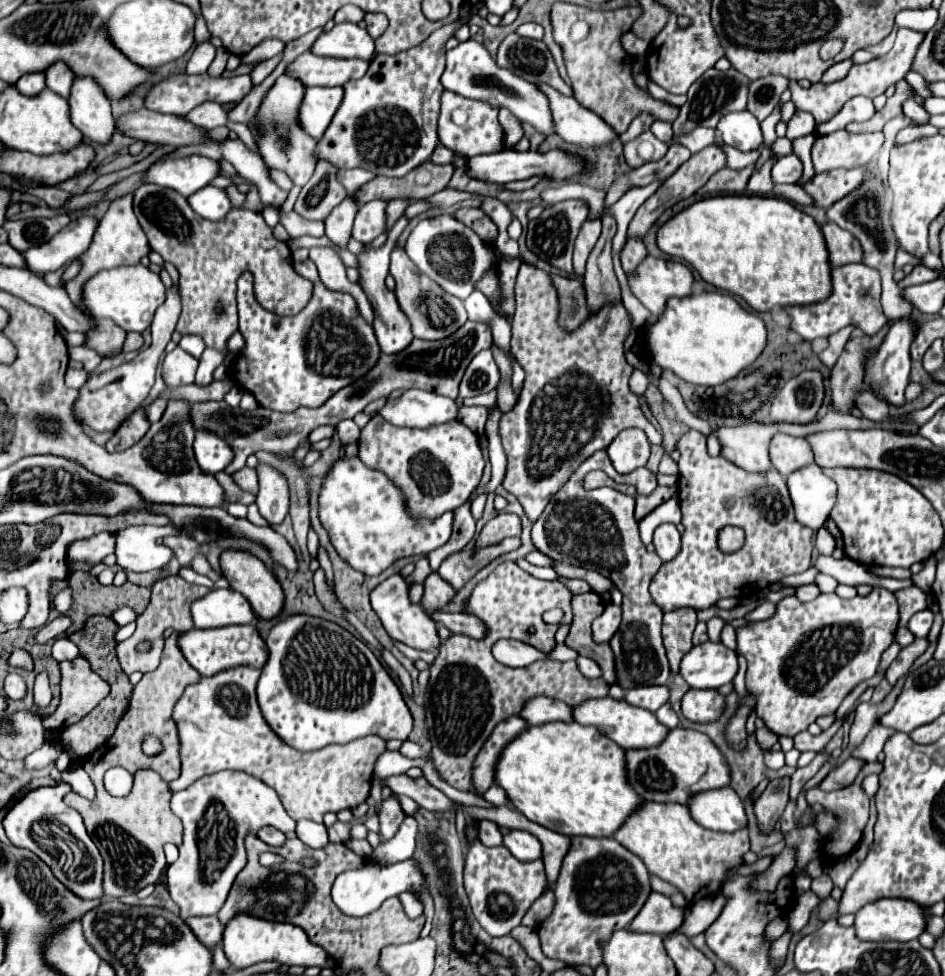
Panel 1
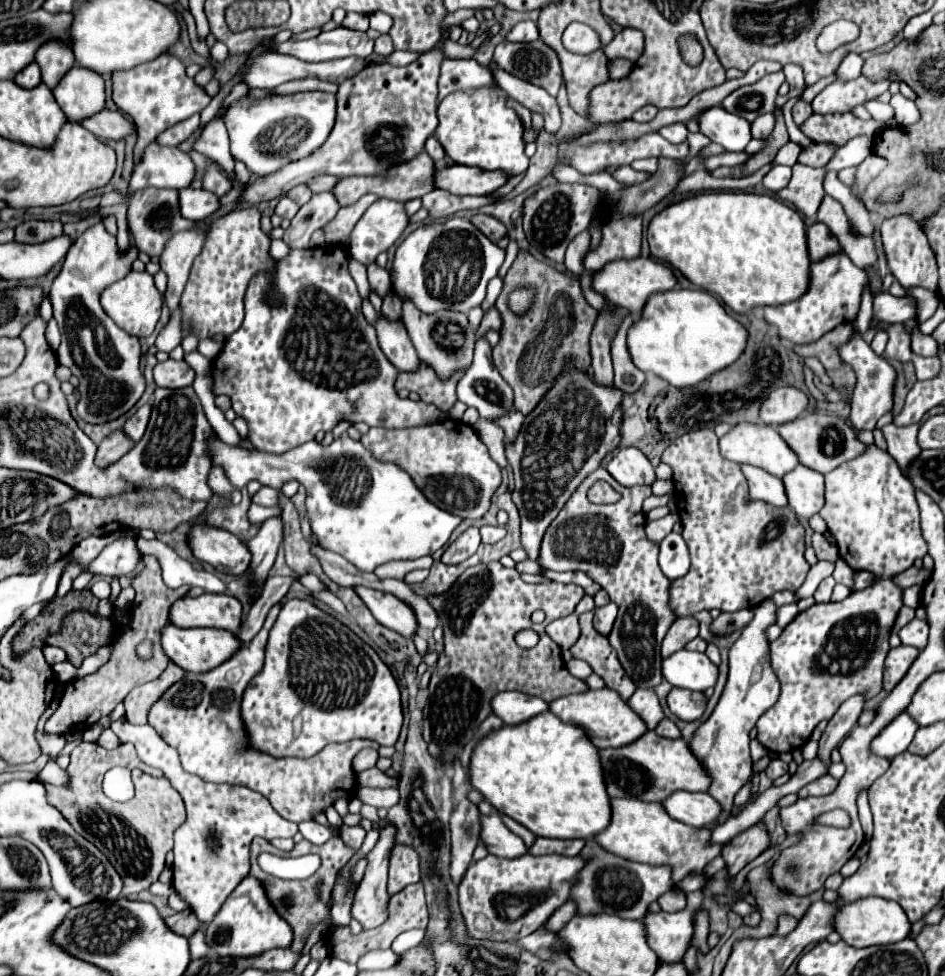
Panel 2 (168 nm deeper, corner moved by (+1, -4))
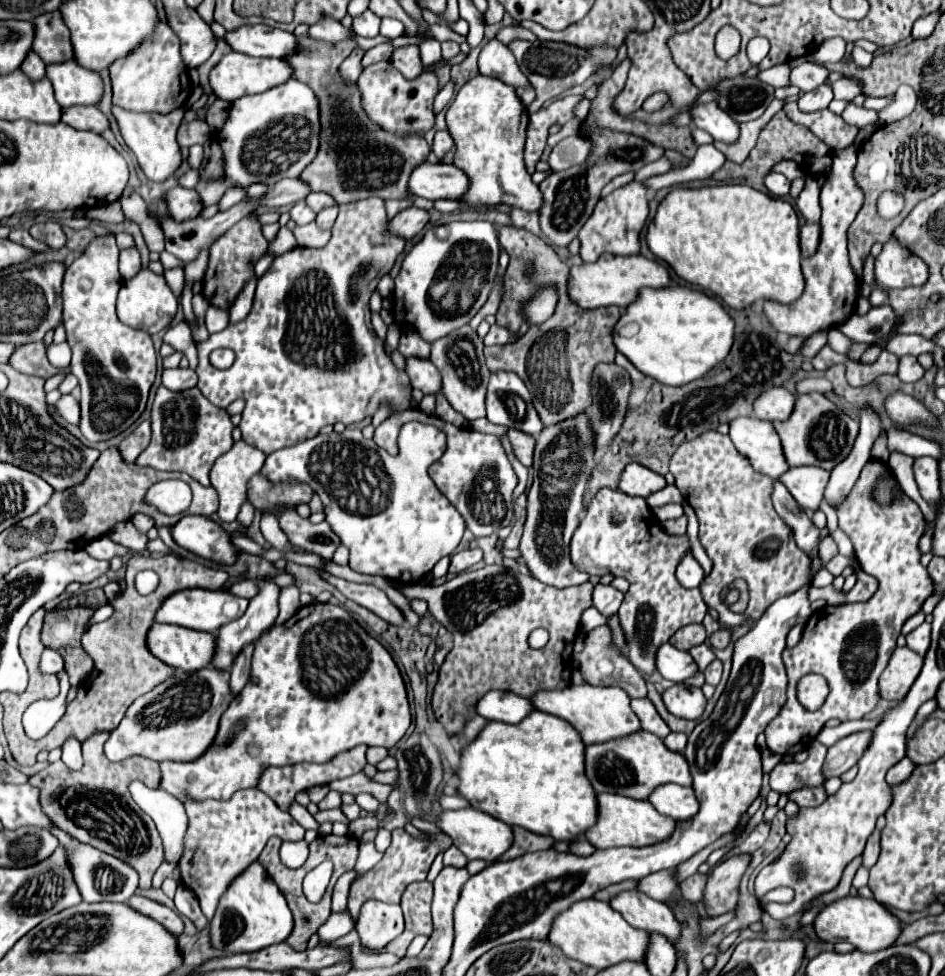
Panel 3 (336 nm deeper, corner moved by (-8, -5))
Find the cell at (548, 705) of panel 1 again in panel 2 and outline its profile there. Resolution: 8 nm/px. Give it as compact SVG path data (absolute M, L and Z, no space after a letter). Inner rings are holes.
M505 690L491 698L491 710L495 716L499 716L505 724L515 726L525 722L527 718L533 718L541 712L545 712L549 706L541 698L533 698L523 692Z

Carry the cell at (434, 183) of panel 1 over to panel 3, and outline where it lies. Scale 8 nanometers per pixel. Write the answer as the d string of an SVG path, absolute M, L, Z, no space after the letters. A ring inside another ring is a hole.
M308 35L298 37L302 45L302 53L290 57L290 65L294 67L294 77L316 93L320 99L320 151L314 163L310 163L300 179L304 179L312 191L324 191L334 197L336 203L350 203L368 199L372 195L380 199L410 199L408 181L414 167L428 161L430 145L420 135L398 137L382 131L374 125L360 107L360 91L354 83L344 83L338 77L338 65L354 51L354 41L340 43L324 43L314 41Z

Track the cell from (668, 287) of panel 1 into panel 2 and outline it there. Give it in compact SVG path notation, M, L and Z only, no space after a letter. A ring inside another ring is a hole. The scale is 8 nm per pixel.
M633 258L633 260L615 260L615 262L607 262L599 272L593 274L591 280L591 288L595 292L599 292L605 300L609 300L615 306L621 306L633 314L641 312L641 306L645 306L645 298L649 298L649 294L655 292L665 292L675 288L677 280L673 276L673 272L661 264L661 262L653 262L651 258Z

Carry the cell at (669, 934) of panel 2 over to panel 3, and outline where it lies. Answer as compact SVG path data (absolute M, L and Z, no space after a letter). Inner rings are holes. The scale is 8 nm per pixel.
M622 891L610 901L610 905L620 911L636 929L666 935L666 939L670 939L674 945L680 939L680 921L666 903L660 903L638 891Z

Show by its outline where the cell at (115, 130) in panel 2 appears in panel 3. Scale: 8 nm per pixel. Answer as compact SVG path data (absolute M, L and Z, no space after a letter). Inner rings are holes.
M70 107L62 111L62 121L70 127L92 131L92 133L104 133L110 129L108 117L98 107Z

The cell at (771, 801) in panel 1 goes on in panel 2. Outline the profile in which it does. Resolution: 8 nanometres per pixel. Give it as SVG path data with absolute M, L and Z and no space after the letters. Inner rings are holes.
M755 824L749 830L737 834L721 850L727 876L735 876L741 868L753 862L763 850L767 850L767 846L769 846L769 832L761 824Z

